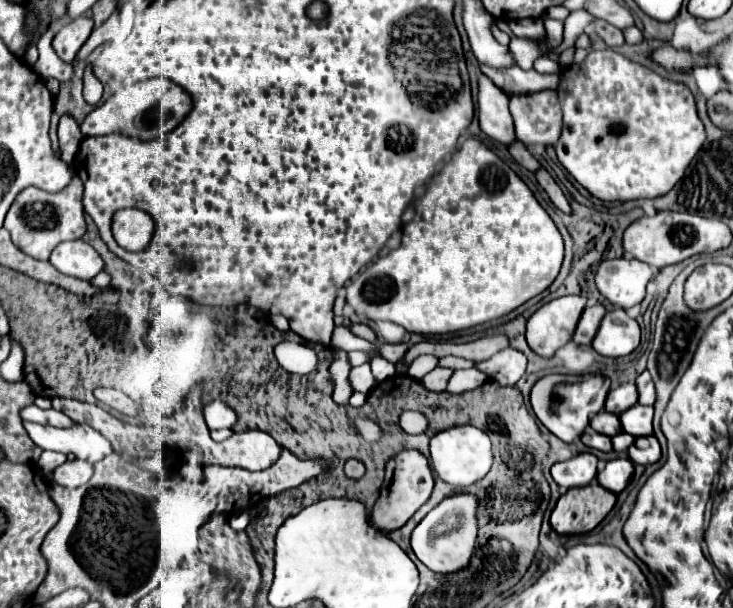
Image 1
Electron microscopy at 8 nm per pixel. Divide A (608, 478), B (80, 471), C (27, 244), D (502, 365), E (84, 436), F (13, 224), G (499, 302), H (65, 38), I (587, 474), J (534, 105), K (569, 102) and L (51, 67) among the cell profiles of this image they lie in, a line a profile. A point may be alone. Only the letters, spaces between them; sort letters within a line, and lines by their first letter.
A
B
C F
D
E
G
H
I
J
K
L

